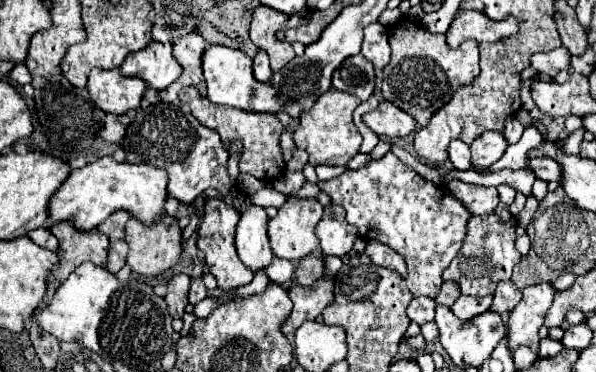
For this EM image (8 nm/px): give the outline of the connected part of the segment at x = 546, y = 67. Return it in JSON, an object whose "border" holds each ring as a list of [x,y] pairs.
{"border":[[[560,46],[560,48],[550,50],[550,52],[534,54],[534,56],[530,58],[530,66],[536,68],[536,72],[554,78],[558,72],[570,68],[570,60],[572,60],[572,54],[566,52],[564,46]]]}

